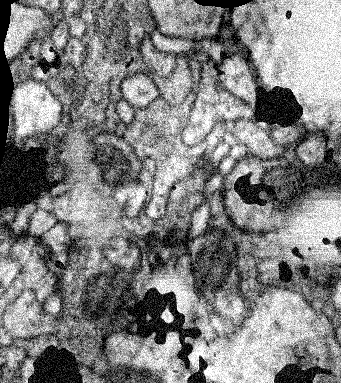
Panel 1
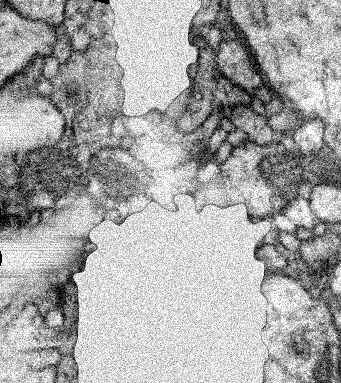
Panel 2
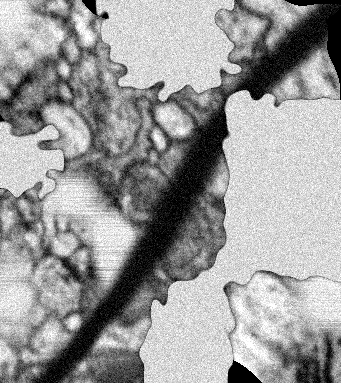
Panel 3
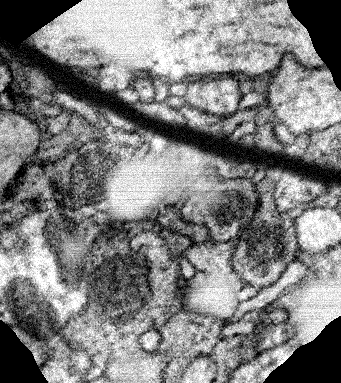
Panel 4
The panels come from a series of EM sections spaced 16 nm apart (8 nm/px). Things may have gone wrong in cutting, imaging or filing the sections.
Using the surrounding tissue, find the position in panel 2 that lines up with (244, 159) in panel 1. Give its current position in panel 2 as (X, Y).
(241, 145)

